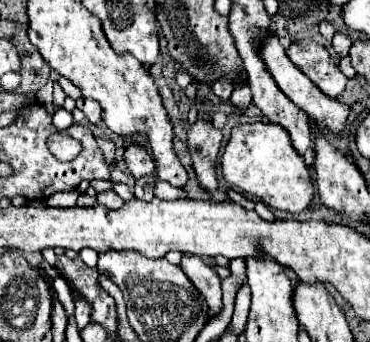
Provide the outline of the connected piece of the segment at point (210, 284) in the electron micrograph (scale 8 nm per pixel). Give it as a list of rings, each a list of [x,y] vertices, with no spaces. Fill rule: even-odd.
[[[184,255],[182,263],[180,263],[182,271],[186,273],[186,277],[192,281],[192,285],[200,291],[200,295],[204,295],[206,303],[208,303],[208,315],[214,317],[222,311],[222,289],[220,289],[220,277],[214,269],[210,269],[200,257],[194,255]]]

